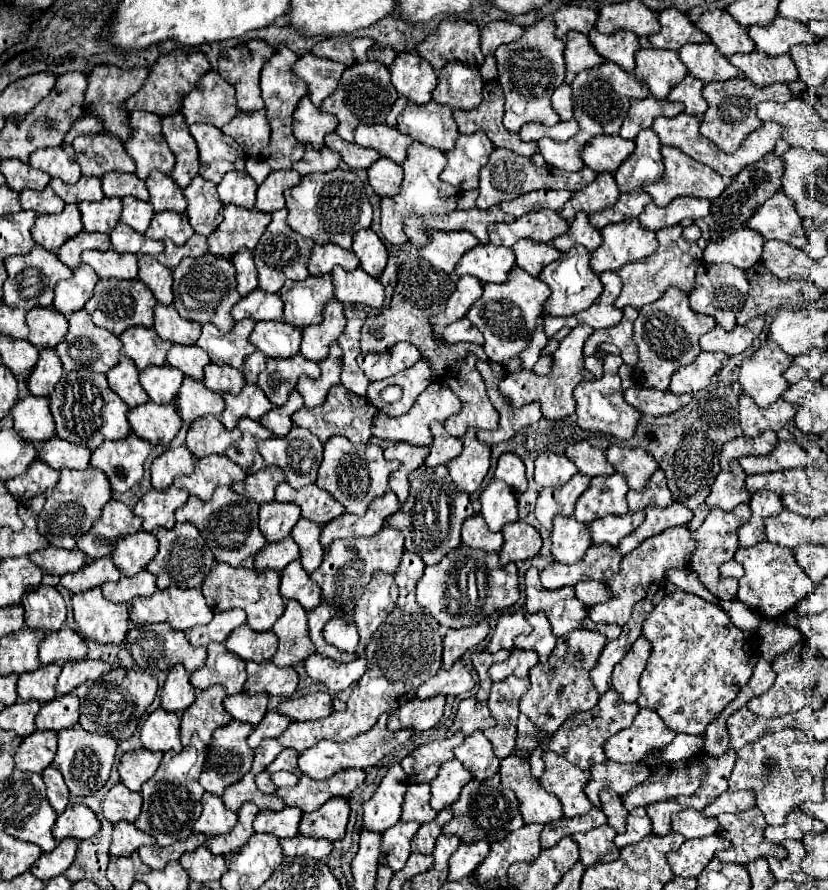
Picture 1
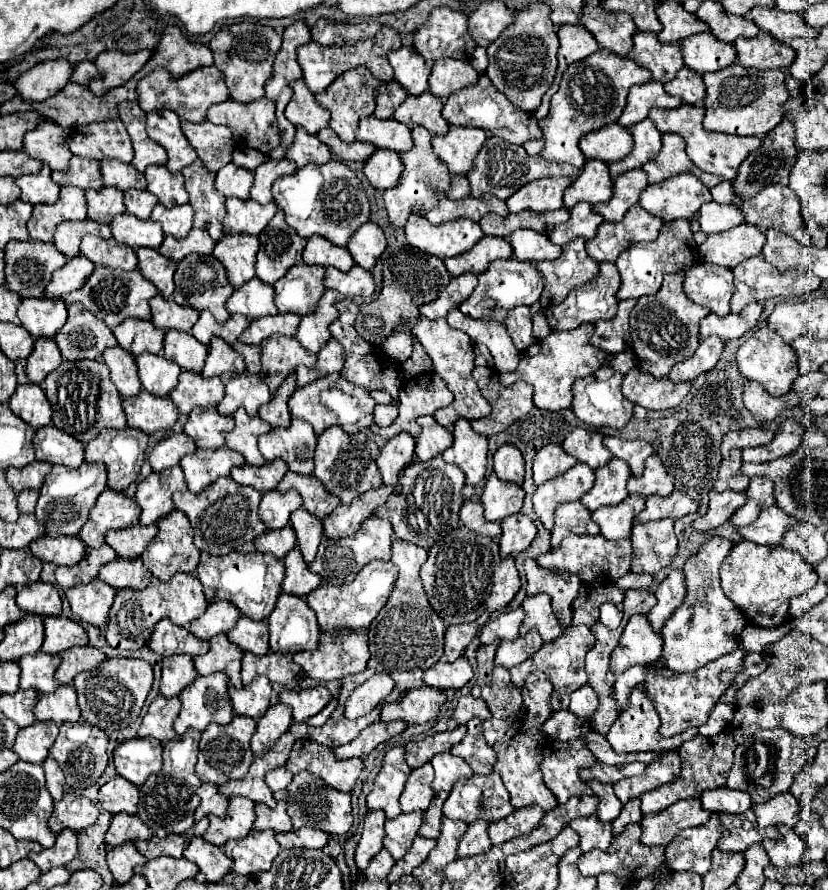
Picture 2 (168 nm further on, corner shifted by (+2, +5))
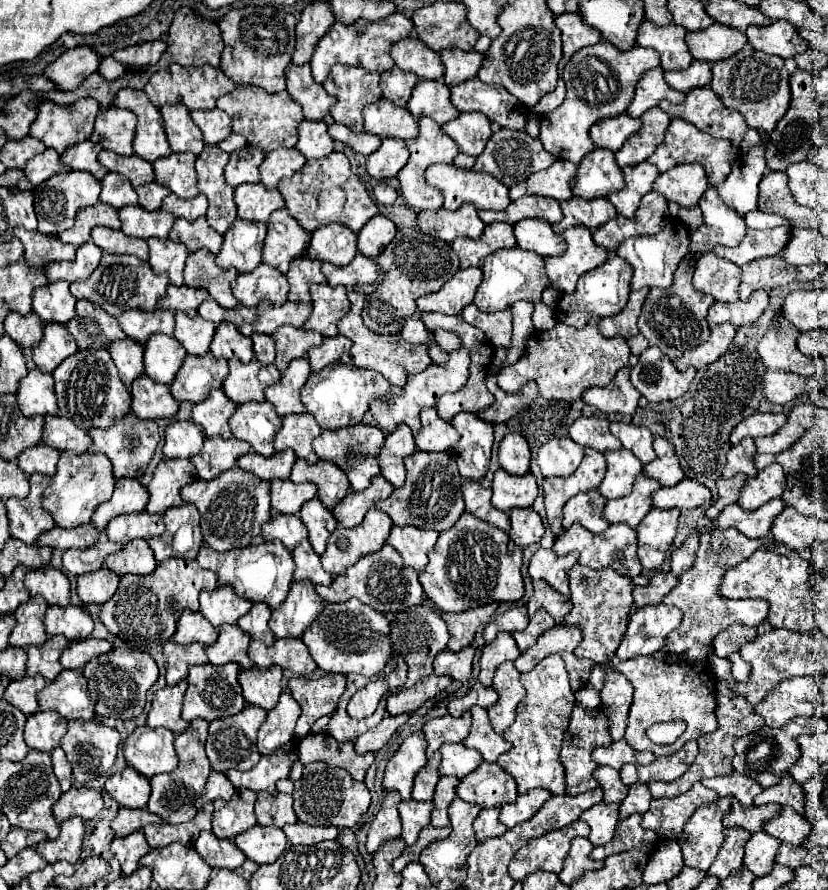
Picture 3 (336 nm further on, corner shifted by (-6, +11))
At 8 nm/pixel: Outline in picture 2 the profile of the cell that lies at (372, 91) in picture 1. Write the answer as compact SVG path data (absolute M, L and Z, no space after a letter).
M353 68L347 70L345 74L341 74L325 92L317 94L317 102L331 112L331 122L329 126L339 134L341 140L345 142L353 142L355 140L355 128L357 122L365 116L371 116L375 112L375 96L377 96L377 86L383 86L383 80L377 80L373 76L373 72L369 72L369 68Z

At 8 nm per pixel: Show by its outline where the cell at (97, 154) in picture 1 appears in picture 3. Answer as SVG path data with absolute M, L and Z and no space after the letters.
M109 106L99 112L91 140L101 144L105 150L113 150L115 154L121 156L131 156L135 124L137 124L137 116L133 116L133 112L121 110L117 106Z

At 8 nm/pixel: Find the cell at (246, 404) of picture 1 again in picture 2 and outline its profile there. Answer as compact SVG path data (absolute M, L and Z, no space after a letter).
M241 374L237 378L221 376L225 386L225 398L217 410L225 416L231 416L237 408L245 408L249 416L255 416L259 406L271 402L271 392L265 382L255 374Z

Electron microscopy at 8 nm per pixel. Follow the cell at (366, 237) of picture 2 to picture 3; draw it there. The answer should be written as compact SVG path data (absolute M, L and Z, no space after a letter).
M377 214L357 234L357 248L367 258L377 258L379 252L393 240L395 236L395 224L383 216Z

